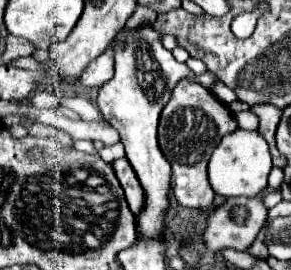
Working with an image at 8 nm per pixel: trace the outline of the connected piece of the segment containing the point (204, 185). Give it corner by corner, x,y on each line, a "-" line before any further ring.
183,78
159,118
159,146
171,164
171,190
181,206
205,208
215,200
215,192
207,180
207,162
213,148
225,134
237,128
233,112
207,88

